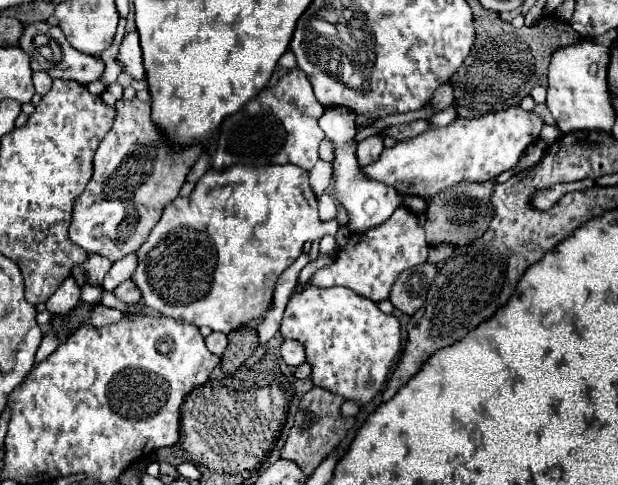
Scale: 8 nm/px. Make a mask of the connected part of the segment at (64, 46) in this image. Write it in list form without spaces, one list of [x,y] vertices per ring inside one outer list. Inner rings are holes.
[[[30,23],[24,27],[24,33],[20,37],[20,47],[28,53],[30,57],[30,65],[34,71],[44,71],[50,77],[58,77],[58,79],[72,79],[76,83],[92,83],[96,79],[100,79],[102,71],[104,71],[104,61],[100,57],[88,57],[80,51],[76,51],[64,37],[60,27],[52,27],[48,23]]]

